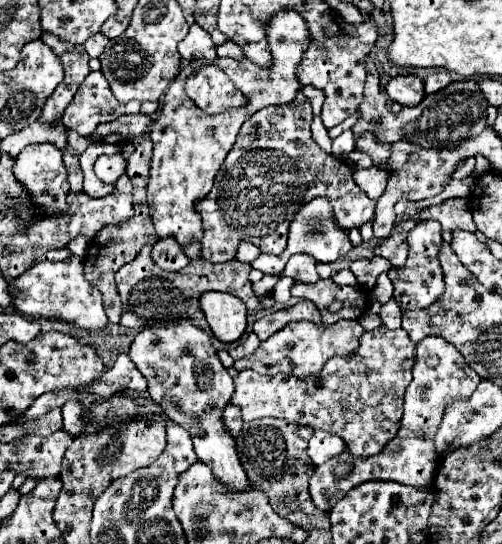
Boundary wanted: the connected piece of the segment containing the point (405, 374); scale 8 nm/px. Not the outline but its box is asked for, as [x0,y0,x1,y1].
[230,326,416,458]

